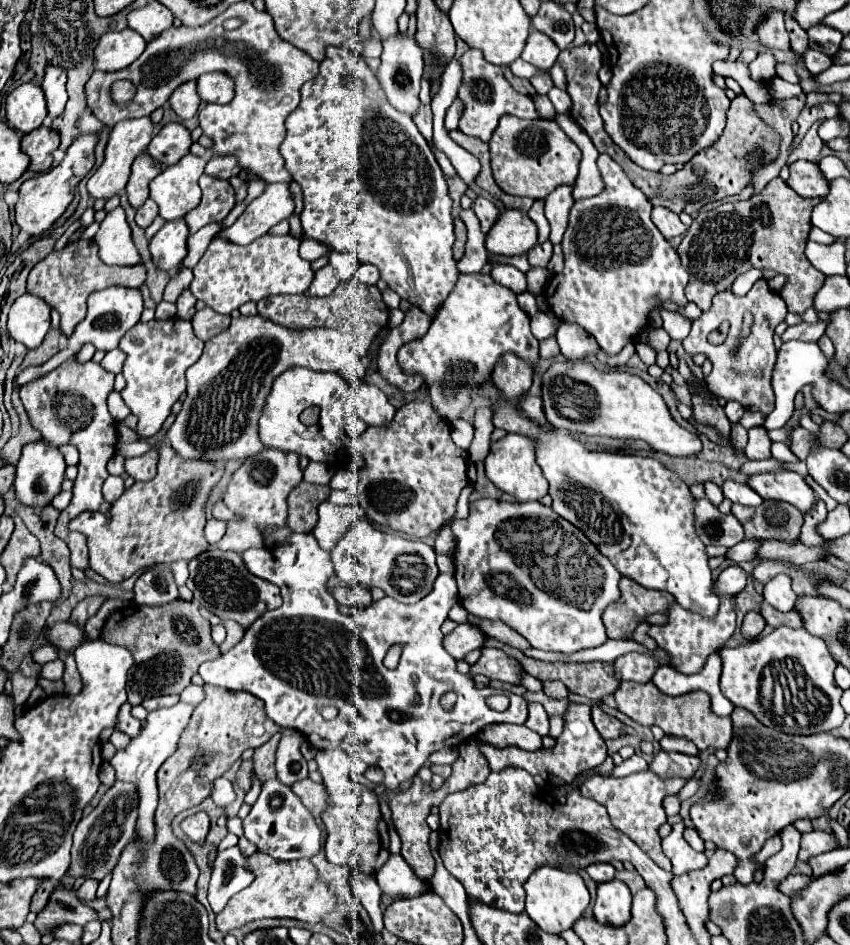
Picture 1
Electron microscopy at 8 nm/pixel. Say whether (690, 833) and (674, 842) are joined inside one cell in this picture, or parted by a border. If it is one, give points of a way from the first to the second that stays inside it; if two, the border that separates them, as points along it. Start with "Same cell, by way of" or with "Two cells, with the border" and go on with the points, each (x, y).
Two cells, with the border (685, 828), (683, 833), (684, 840), (686, 840), (686, 842), (688, 842), (688, 844), (694, 850), (704, 853)

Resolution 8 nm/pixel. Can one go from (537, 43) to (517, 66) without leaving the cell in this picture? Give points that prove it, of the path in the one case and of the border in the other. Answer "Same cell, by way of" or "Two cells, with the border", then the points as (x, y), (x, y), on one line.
Two cells, with the border (521, 57), (522, 60), (532, 63), (534, 66), (537, 66), (538, 68), (541, 68), (543, 70), (551, 69)

